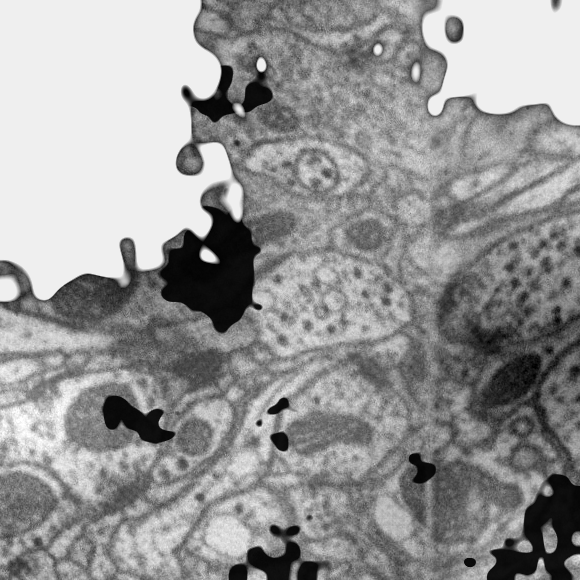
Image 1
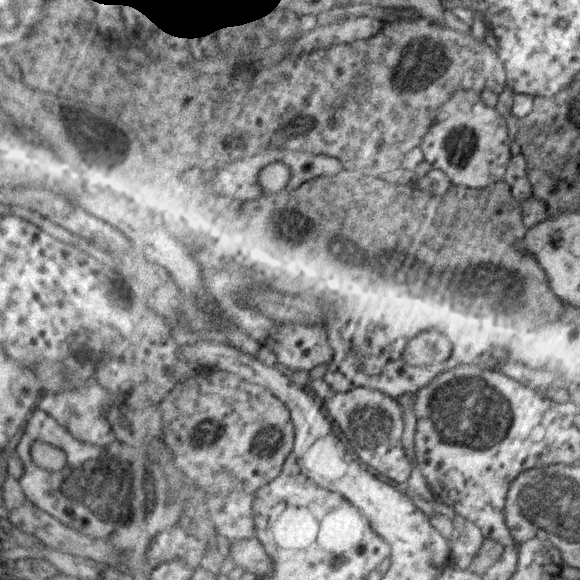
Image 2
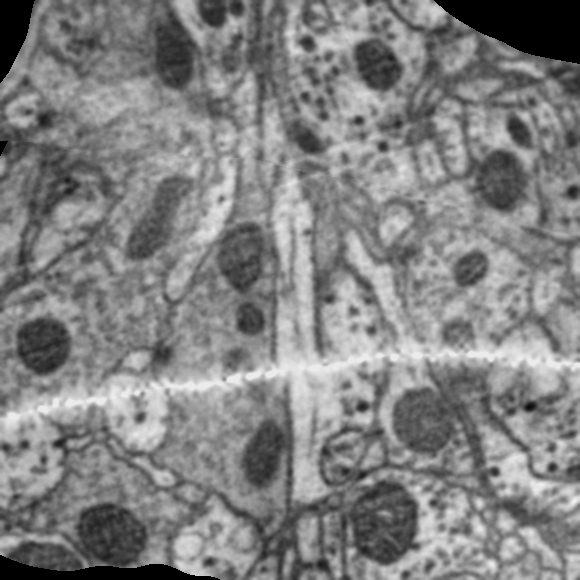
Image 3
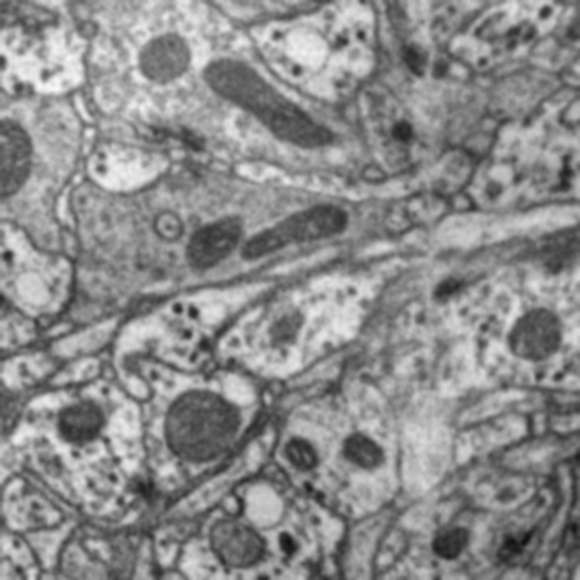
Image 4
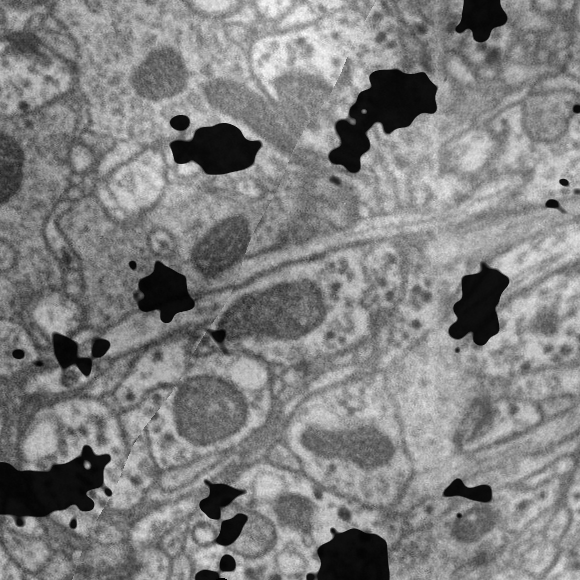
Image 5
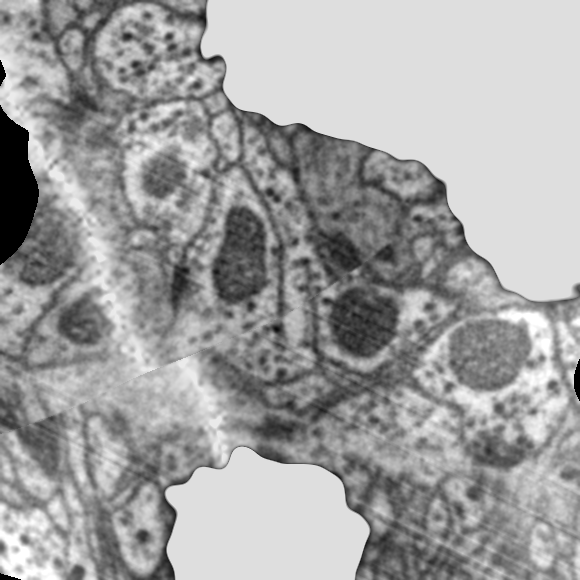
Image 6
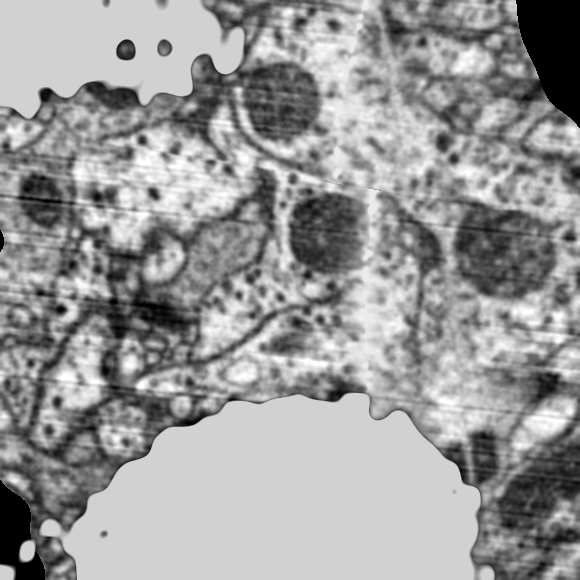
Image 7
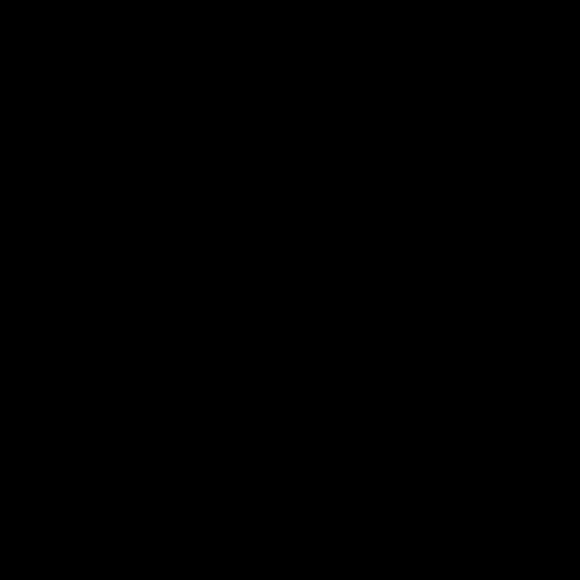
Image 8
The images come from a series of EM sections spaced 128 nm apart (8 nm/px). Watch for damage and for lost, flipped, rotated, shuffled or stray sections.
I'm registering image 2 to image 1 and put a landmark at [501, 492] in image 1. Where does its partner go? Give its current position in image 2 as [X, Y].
[67, 488]

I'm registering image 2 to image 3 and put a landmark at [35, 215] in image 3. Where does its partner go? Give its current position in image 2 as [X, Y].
[302, 16]

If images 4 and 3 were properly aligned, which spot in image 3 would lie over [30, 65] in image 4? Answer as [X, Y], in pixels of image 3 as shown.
[28, 475]

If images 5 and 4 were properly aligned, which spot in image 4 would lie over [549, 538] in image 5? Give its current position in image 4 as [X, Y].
[541, 553]

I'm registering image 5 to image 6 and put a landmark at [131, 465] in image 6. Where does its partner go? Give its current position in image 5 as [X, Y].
[511, 404]

